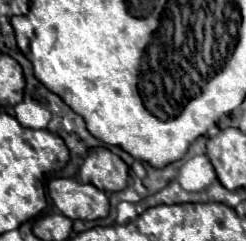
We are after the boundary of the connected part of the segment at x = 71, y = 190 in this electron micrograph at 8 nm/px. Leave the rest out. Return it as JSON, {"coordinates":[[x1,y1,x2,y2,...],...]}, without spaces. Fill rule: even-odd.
{"coordinates":[[53,178,47,186,49,198,71,220,97,220,109,214,109,200,93,184,81,184,75,178]]}

